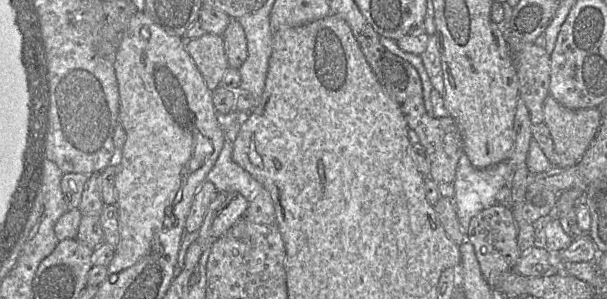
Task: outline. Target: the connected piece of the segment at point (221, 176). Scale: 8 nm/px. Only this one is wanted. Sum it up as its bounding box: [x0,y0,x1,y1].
[206,138,263,201]

